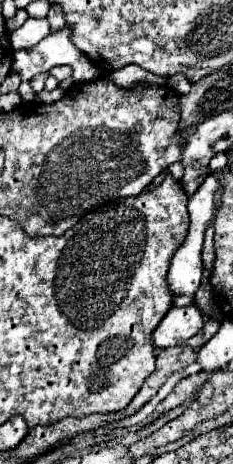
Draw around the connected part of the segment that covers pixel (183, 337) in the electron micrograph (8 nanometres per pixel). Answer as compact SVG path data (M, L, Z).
M189 304L185 308L171 308L165 318L159 322L159 326L153 330L151 340L155 348L167 348L185 344L191 336L195 336L201 326L205 324L203 314L195 304Z

